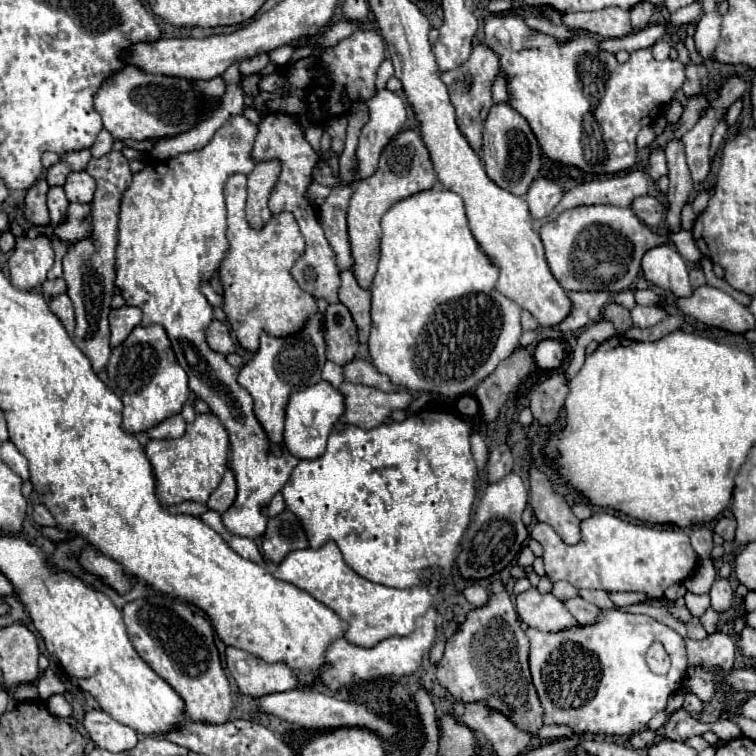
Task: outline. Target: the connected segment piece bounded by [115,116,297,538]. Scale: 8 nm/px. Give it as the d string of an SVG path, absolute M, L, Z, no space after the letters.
M233 116L229 118L209 140L207 146L179 154L167 162L159 164L145 164L141 172L133 174L131 184L121 196L121 208L119 208L119 230L117 230L117 256L115 256L115 286L121 290L121 296L125 298L127 306L137 306L143 310L143 326L161 324L173 344L175 356L181 364L181 368L189 374L189 388L195 392L197 398L209 404L211 412L223 422L223 426L229 432L230 442L230 469L235 474L237 484L237 500L233 502L231 510L223 514L223 524L237 536L245 538L257 538L265 532L267 516L261 514L261 506L267 504L275 492L279 492L291 470L297 466L297 458L291 456L287 450L283 450L281 456L281 476L279 476L279 462L275 456L271 456L269 440L259 424L259 420L253 414L253 400L247 390L243 390L237 384L237 370L227 362L227 358L219 352L213 352L207 344L205 330L213 322L213 306L207 302L207 298L201 294L201 282L209 282L221 266L229 242L225 238L225 194L223 188L227 180L235 174L251 174L255 168L251 160L253 142L257 136L257 126L247 120L245 116Z

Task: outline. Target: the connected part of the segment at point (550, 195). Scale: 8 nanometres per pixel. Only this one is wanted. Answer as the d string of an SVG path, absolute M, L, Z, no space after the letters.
M545 178L535 180L525 194L525 202L529 204L529 214L533 220L539 220L551 214L551 210L557 206L559 200L561 200L561 186Z

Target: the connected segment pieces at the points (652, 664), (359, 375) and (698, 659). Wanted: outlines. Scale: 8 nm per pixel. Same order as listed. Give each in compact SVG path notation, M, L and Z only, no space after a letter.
M659 642L647 650L647 664L654 673L666 674L667 660L670 660L669 656Z
M353 360L343 370L345 370L345 380L347 382L371 386L371 388L377 388L377 390L383 390L383 392L395 392L395 390L399 390L385 374L381 374L367 360Z
M709 634L705 640L687 638L689 664L693 666L719 666L725 670L733 668L735 644L729 634Z

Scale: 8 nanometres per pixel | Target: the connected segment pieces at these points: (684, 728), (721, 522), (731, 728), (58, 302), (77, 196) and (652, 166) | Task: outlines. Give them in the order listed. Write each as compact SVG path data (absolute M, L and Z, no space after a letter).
M677 710L675 714L669 716L669 720L665 724L665 736L669 740L675 740L675 742L685 742L687 738L703 734L711 728L713 728L713 724L703 724L703 722L695 720L689 712Z
M731 514L721 516L721 518L717 520L717 524L715 524L715 532L717 532L723 540L727 540L727 542L735 538L735 528L737 528L737 522L735 522L735 518L733 518Z
M719 720L717 722L717 736L723 740L733 740L741 736L741 728L731 720Z
M61 294L61 296L55 296L51 302L49 302L49 308L51 312L63 322L67 334L71 336L73 330L75 330L75 314L73 314L73 302L67 294Z
M75 172L75 174L67 176L67 182L65 182L63 188L65 188L65 194L67 194L69 202L89 204L95 196L97 184L87 172Z
M657 146L653 148L651 156L649 156L649 166L647 166L647 172L653 180L659 180L661 176L667 174L667 158L665 158L665 148Z

